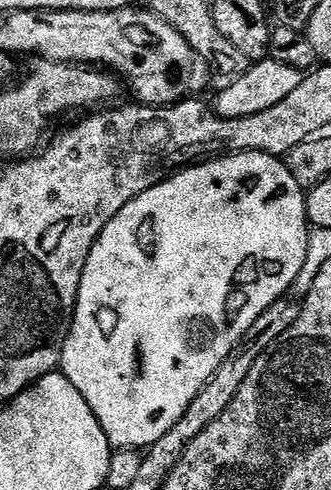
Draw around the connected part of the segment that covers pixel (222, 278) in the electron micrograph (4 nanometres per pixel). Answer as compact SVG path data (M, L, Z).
M237 151L234 155L212 158L210 161L200 161L190 167L176 170L164 177L157 185L153 185L145 193L141 193L125 209L105 225L99 235L99 240L89 253L89 261L85 265L85 273L81 277L79 296L75 302L75 316L71 322L71 331L63 346L63 362L61 374L71 382L85 397L89 409L97 417L105 437L112 448L137 447L149 449L189 409L189 401L201 393L201 389L217 373L217 365L229 357L233 345L241 341L245 329L273 305L273 301L284 298L290 292L297 273L301 273L301 265L305 265L307 252L307 197L304 188L293 181L293 173L289 173L286 162L278 155L266 155L260 151Z

